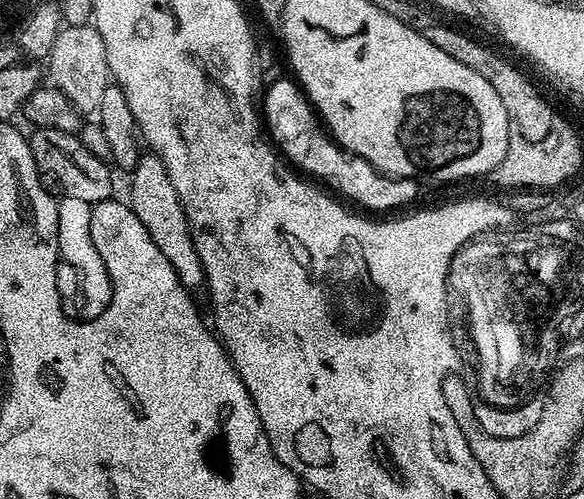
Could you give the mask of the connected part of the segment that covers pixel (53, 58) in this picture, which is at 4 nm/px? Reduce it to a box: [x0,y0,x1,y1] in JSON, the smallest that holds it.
[46,24,110,114]

